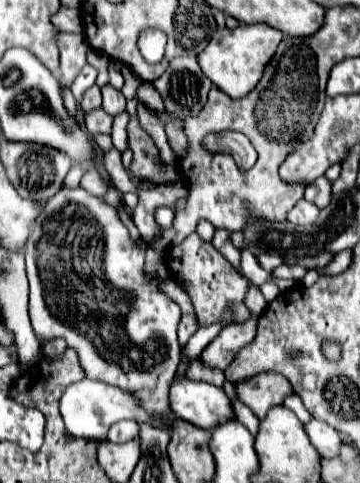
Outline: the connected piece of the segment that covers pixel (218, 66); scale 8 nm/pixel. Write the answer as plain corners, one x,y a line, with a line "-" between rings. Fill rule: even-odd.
254,23
254,25
238,25
236,29
222,29
216,31
206,49
198,55
198,63
202,67
202,73
218,87
222,89
230,99
242,99
246,97
262,79
264,69
272,61
276,47
284,39
284,33
266,25
266,23

